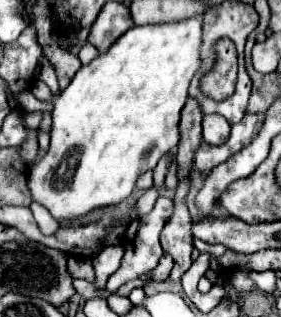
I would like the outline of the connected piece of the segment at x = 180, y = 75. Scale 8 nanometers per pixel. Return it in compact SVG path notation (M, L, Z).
M191 17L191 19L183 19L183 21L175 21L175 23L159 23L159 25L153 23L153 25L131 27L127 33L123 33L109 47L109 51L97 55L89 65L81 67L77 71L77 75L73 77L73 81L69 83L69 87L63 89L59 93L59 97L55 97L55 107L53 107L53 113L51 113L53 115L53 127L51 127L49 151L45 153L45 157L41 161L33 163L31 169L29 169L29 189L31 189L33 199L37 203L41 203L43 207L47 207L55 219L73 219L73 217L85 215L85 213L89 213L93 209L121 203L133 191L137 177L141 173L153 169L157 165L157 161L179 143L179 129L177 129L179 113L181 113L185 101L189 99L189 83L191 83L193 75L199 71L199 65L201 65L201 55L199 55L199 49L201 49L201 27L203 27L201 17Z

